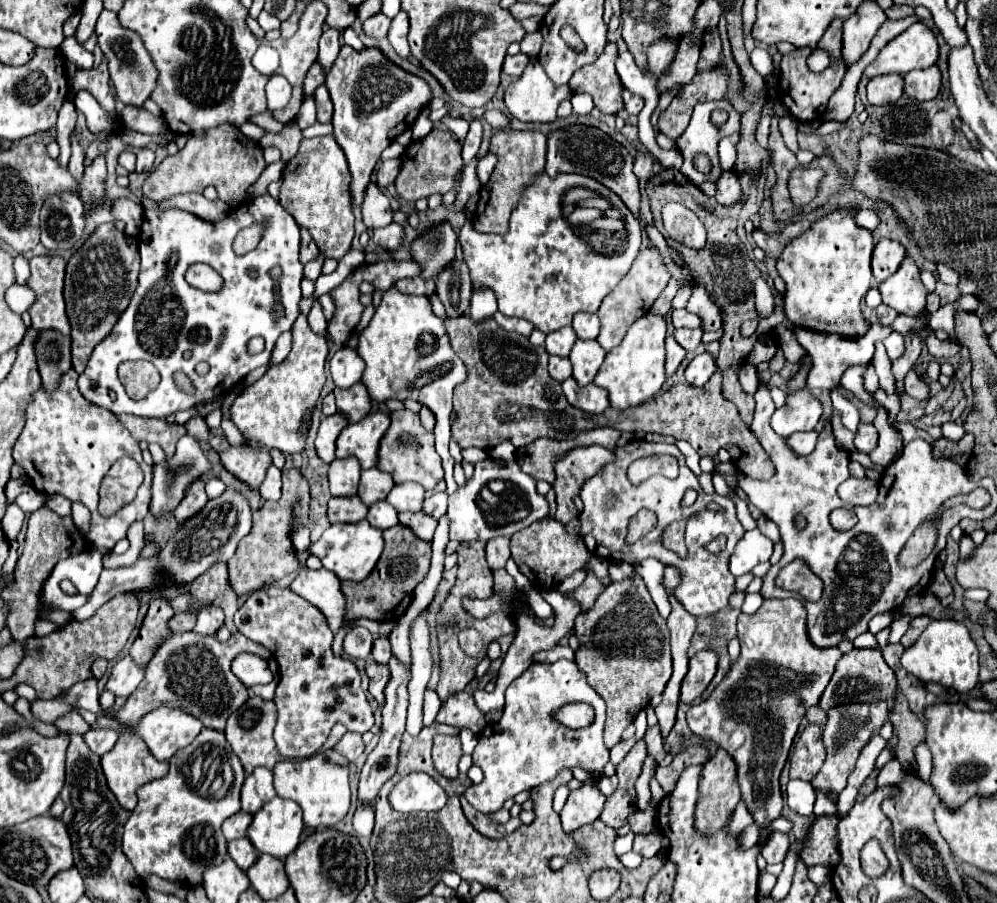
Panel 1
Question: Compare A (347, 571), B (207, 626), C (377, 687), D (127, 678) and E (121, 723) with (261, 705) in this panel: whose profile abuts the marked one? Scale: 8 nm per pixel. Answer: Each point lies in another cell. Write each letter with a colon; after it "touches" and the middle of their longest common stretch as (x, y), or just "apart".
A: apart
B: apart
C: apart
D: apart
E: touches (235, 711)

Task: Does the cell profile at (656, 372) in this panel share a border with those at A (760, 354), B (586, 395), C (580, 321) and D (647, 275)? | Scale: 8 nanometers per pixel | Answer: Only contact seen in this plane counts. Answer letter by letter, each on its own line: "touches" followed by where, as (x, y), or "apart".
A: apart
B: touches (603, 389)
C: apart
D: touches (627, 330)

